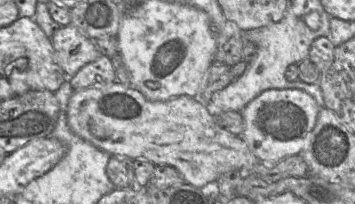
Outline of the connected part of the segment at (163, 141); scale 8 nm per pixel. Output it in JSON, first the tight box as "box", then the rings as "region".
{"box":[67,81,258,188],"region":[[[115,81],[105,87],[75,90],[67,106],[67,121],[75,135],[112,155],[124,155],[132,160],[145,158],[154,165],[174,167],[183,180],[197,188],[216,181],[231,170],[249,170],[258,161],[241,136],[221,128],[204,105],[194,97],[179,96],[165,101],[150,101],[131,85]]]}

